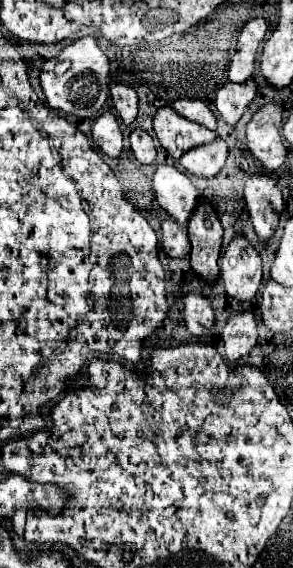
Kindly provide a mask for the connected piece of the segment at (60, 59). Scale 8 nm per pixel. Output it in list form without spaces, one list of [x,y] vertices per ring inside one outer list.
[[[84,37],[74,45],[66,47],[56,59],[48,61],[42,67],[40,85],[52,109],[76,115],[80,121],[84,121],[104,111],[108,99],[108,75],[110,75],[108,57],[100,51],[94,37]]]

